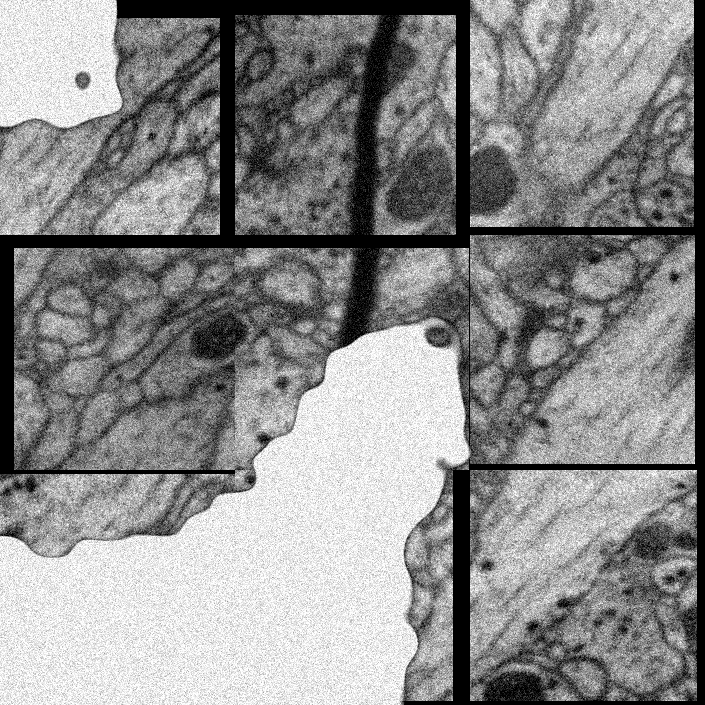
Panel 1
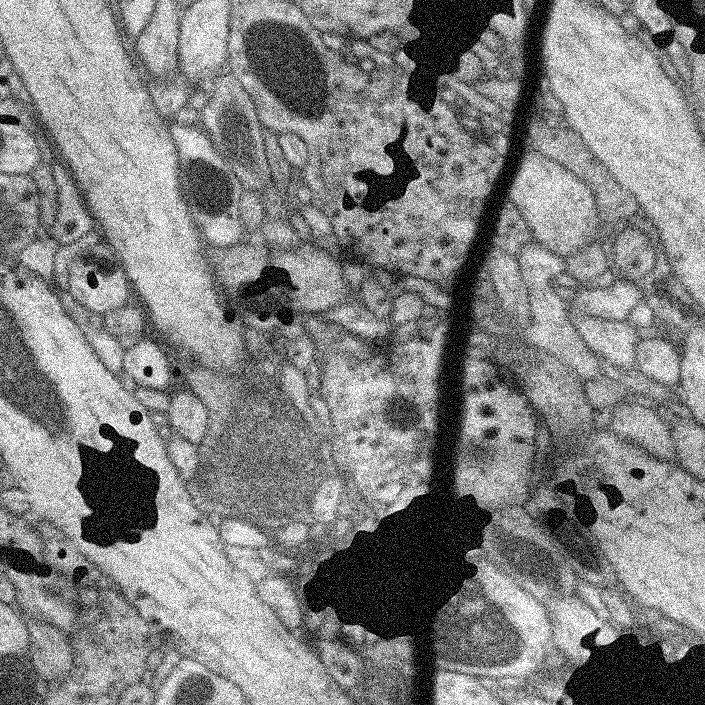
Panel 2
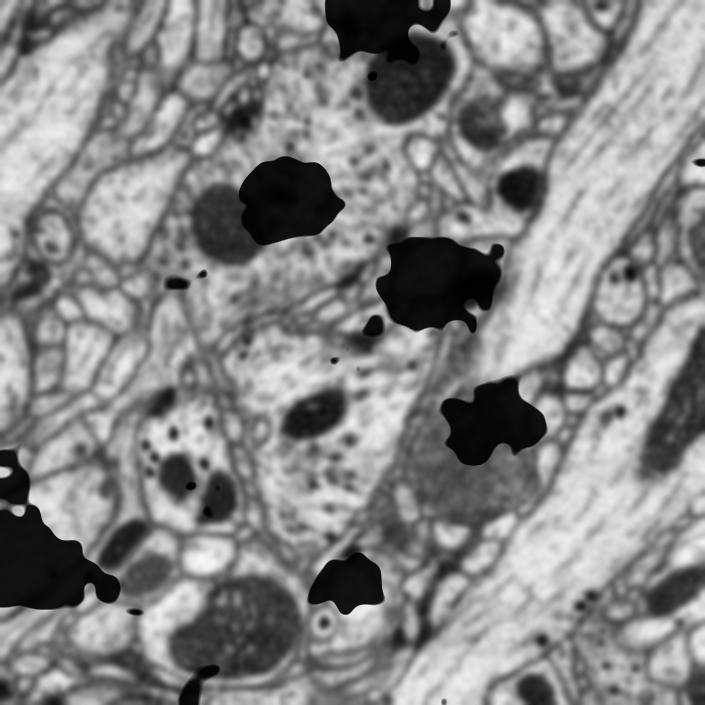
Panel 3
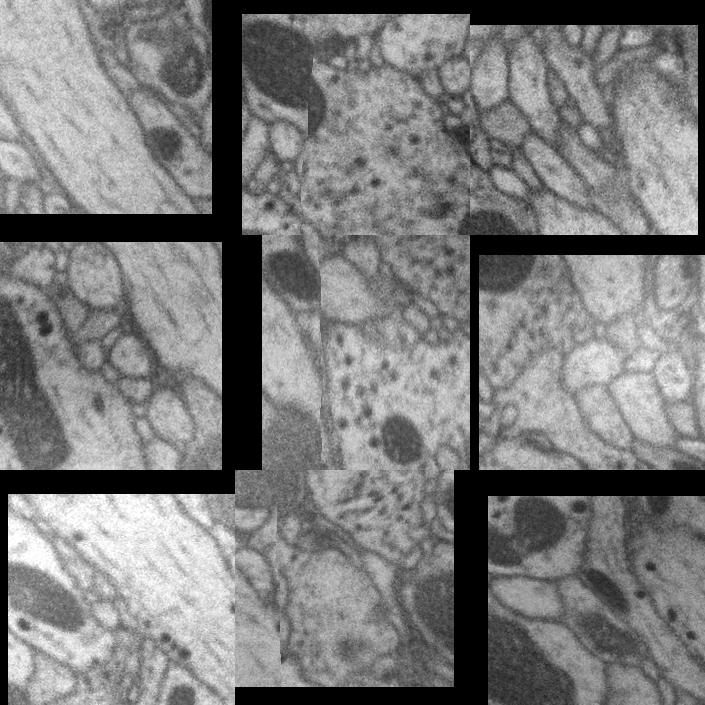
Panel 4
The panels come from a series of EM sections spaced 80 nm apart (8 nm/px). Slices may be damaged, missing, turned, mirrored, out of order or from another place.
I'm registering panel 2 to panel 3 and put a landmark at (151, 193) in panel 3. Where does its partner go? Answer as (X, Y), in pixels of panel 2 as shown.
(531, 191)

